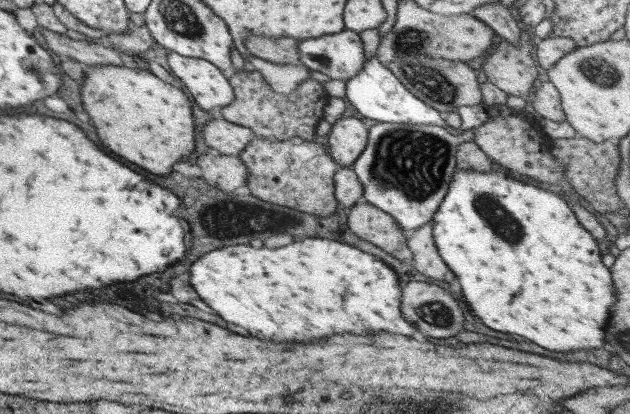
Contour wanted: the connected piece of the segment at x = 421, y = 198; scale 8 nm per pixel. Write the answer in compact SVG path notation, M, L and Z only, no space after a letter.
M374 124L367 146L351 166L363 185L363 200L392 215L404 232L416 231L432 221L444 201L457 170L459 145L473 140L473 129L460 134L440 125Z

